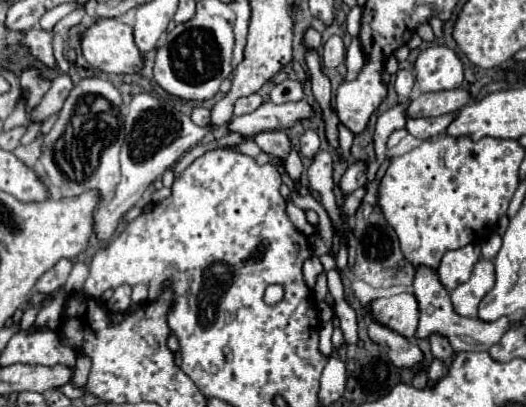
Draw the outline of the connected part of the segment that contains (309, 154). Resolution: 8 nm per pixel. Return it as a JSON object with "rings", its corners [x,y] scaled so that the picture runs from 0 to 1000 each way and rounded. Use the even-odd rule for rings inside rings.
{"rings":[[[582,322],[574,337],[570,337],[570,381],[582,386],[582,391],[593,391],[608,366],[608,342],[605,342],[605,327],[601,322]]]}

